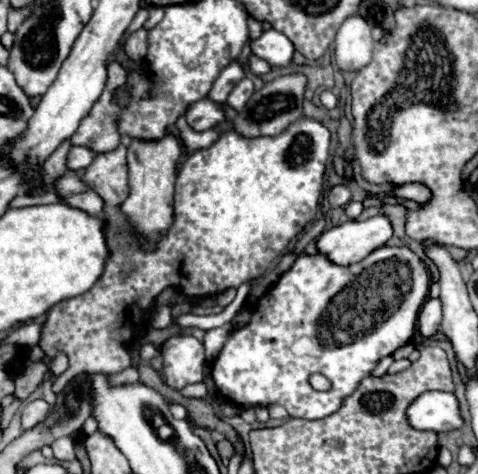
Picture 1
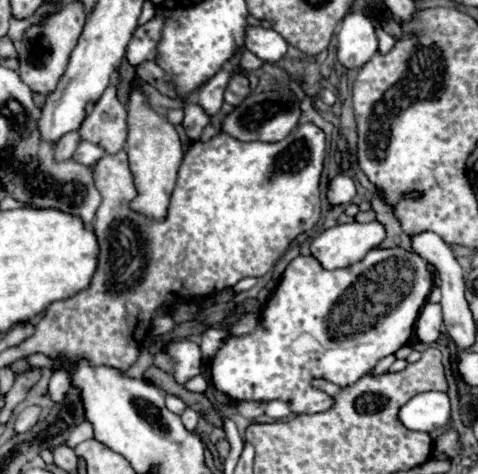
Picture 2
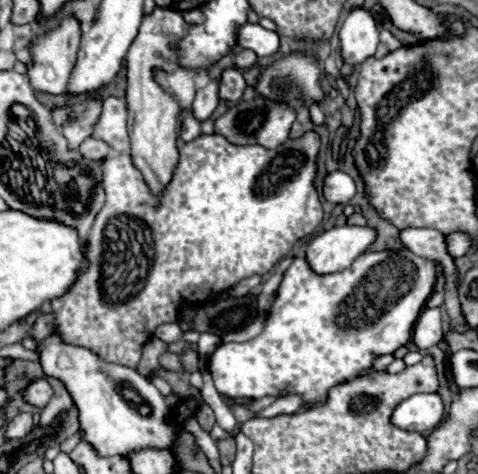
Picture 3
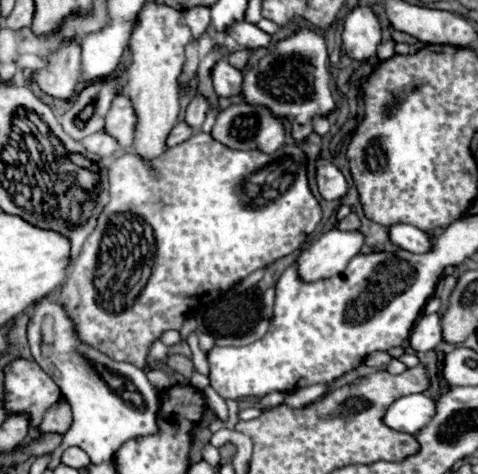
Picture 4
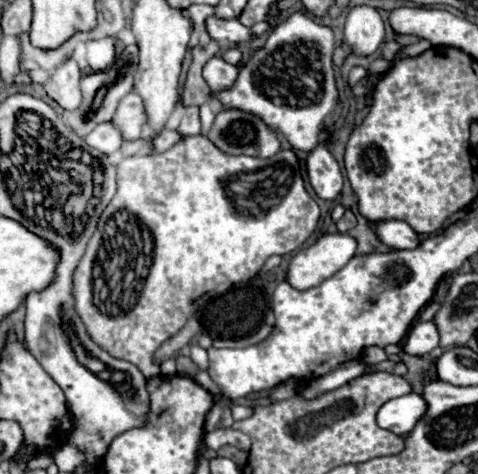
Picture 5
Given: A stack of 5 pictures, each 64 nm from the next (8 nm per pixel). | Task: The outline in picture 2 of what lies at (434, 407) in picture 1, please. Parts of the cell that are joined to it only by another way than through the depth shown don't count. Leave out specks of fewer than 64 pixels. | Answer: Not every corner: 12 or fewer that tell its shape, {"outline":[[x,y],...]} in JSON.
{"outline":[[422,392],[398,412],[408,430],[450,420],[446,392]]}

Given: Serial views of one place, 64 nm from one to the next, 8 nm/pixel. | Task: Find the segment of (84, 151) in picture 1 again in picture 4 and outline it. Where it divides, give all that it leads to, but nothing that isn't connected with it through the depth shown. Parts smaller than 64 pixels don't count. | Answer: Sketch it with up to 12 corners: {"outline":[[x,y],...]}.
{"outline":[[104,128],[86,136],[82,144],[102,158],[116,154],[118,140]]}

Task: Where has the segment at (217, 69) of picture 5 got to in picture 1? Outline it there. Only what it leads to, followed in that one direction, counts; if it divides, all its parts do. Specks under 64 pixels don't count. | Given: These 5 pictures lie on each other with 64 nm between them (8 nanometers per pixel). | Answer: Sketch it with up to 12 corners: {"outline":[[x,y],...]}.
{"outline":[[242,78],[228,94],[226,104],[240,112],[254,90],[248,78]]}

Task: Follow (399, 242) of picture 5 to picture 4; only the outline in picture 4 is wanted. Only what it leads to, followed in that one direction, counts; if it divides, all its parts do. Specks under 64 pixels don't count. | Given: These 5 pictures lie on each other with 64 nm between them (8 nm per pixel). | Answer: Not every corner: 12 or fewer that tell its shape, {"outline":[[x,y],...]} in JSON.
{"outline":[[410,224],[388,226],[390,242],[408,252],[428,252],[436,232]]}

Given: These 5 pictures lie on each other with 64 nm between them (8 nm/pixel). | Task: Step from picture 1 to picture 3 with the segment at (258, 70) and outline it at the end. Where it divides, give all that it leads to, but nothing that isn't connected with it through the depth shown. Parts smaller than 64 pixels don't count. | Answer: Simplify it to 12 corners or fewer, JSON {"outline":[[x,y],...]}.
{"outline":[[242,50],[234,56],[234,66],[250,68],[256,62],[252,50]]}

